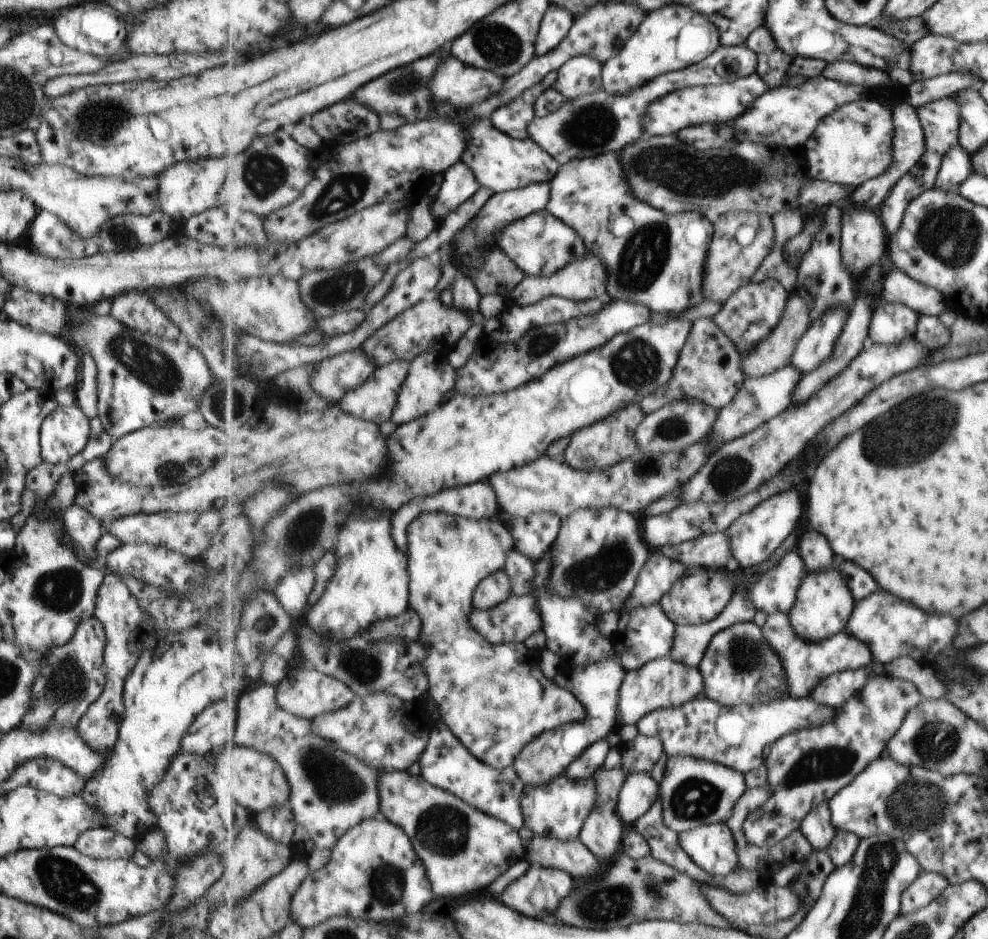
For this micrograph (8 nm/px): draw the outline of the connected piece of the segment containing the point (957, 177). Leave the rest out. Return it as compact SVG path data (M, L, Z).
M958 144L950 148L943 155L933 188L944 193L957 193L964 180L971 174L969 157L968 152Z

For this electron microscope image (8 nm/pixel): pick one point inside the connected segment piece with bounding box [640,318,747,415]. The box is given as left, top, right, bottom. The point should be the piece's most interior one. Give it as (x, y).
(710, 369)

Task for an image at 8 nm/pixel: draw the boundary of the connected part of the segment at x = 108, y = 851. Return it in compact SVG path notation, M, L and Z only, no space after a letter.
M107 827L84 830L72 844L82 854L94 859L131 859L136 849L131 839L115 834Z

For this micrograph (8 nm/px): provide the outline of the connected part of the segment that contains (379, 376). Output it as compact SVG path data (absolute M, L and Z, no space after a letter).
M398 360L377 367L369 380L353 389L339 405L355 418L383 424L392 420L400 392L412 368L412 361Z

